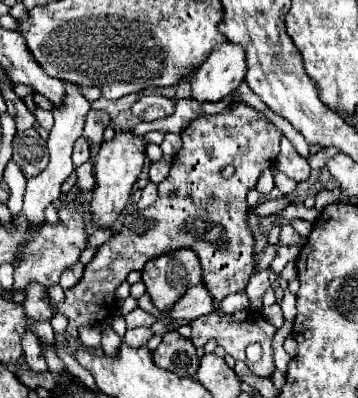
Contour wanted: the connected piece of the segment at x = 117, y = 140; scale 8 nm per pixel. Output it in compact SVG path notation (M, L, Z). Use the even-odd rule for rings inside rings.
M124 129L114 135L114 139L104 141L98 155L94 157L94 177L96 187L92 191L92 217L96 223L100 223L104 229L108 229L120 215L120 211L128 205L132 187L140 177L144 159L146 159L146 145L148 141L142 135L134 135L132 129Z

